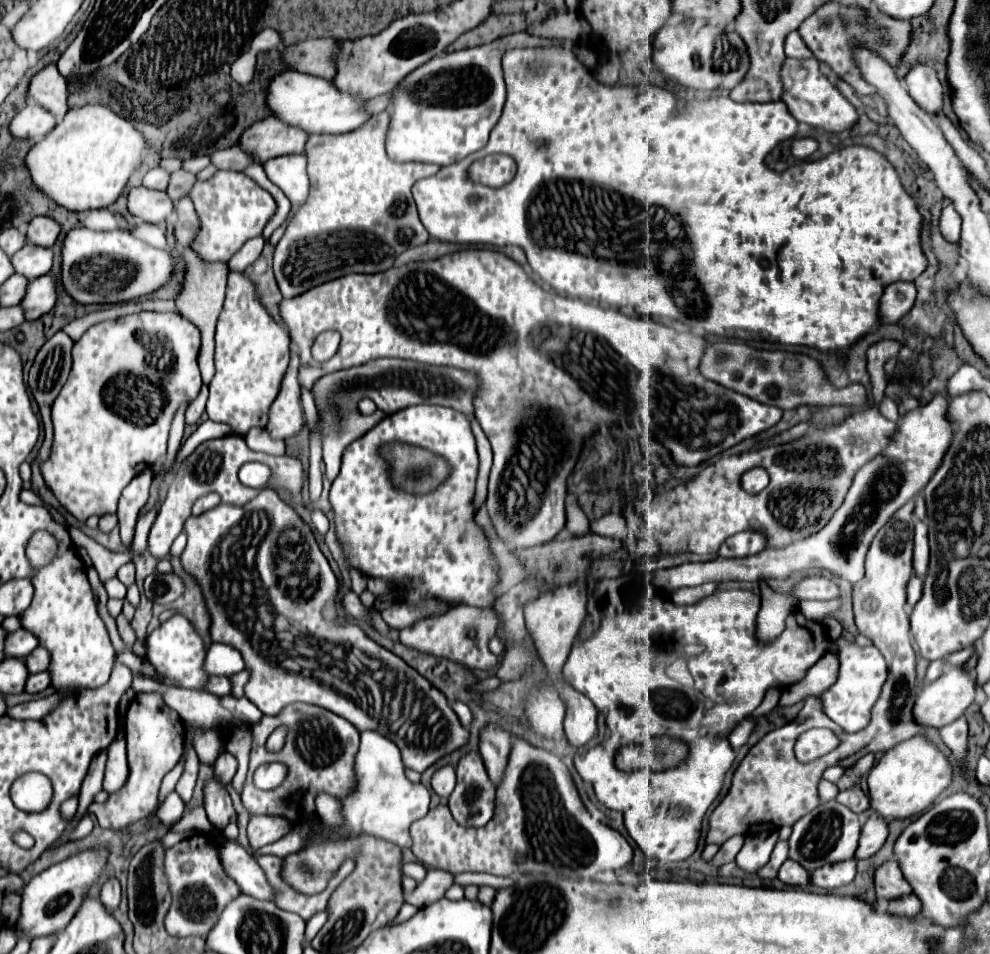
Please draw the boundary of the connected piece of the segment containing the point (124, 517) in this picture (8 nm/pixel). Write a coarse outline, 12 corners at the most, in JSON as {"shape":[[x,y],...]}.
{"shape":[[152,470],[140,472],[118,504],[120,538],[132,546],[134,526],[148,500]]}

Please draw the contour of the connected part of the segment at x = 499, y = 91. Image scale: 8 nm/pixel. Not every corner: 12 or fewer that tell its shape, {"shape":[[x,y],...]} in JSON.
{"shape":[[518,32],[448,52],[394,90],[396,162],[448,166],[488,144],[502,116],[502,56],[560,46]]}

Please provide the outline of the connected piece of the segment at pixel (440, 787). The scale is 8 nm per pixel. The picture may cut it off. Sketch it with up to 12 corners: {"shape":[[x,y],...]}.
{"shape":[[452,766],[432,776],[432,788],[440,798],[448,798],[456,786]]}

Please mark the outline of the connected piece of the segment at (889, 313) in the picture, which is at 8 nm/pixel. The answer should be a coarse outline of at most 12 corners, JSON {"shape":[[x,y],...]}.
{"shape":[[894,282],[880,300],[882,322],[896,322],[914,304],[914,282]]}

